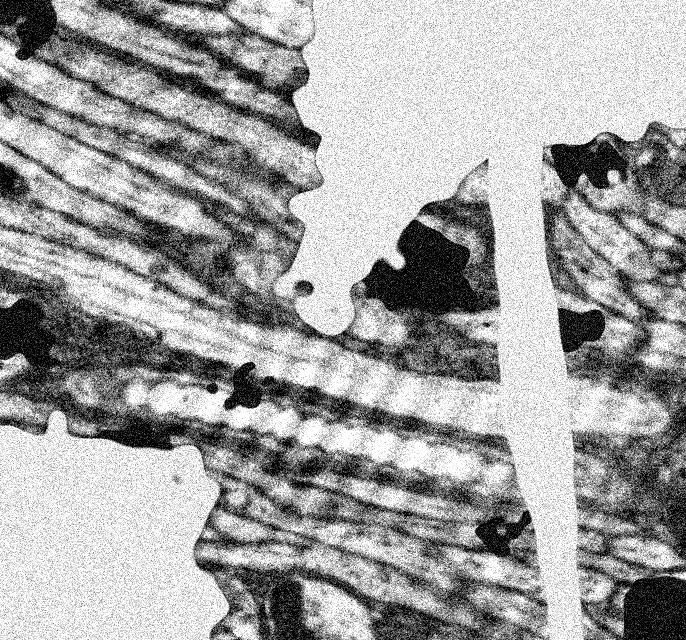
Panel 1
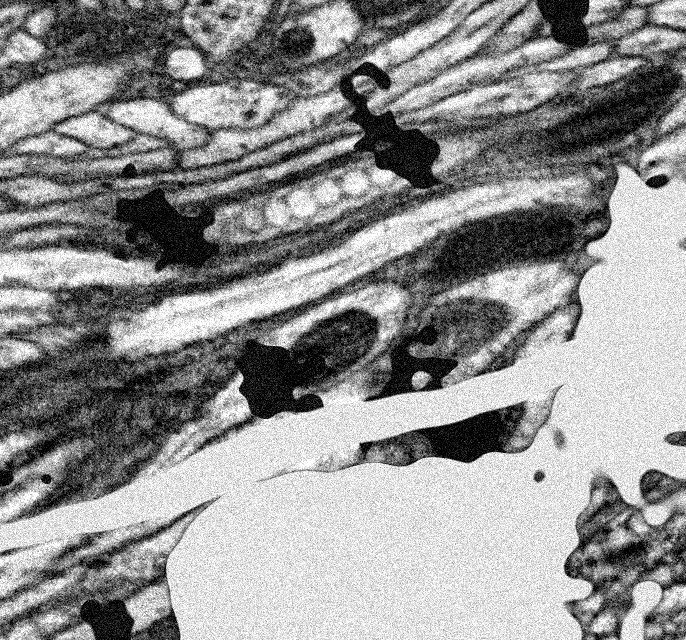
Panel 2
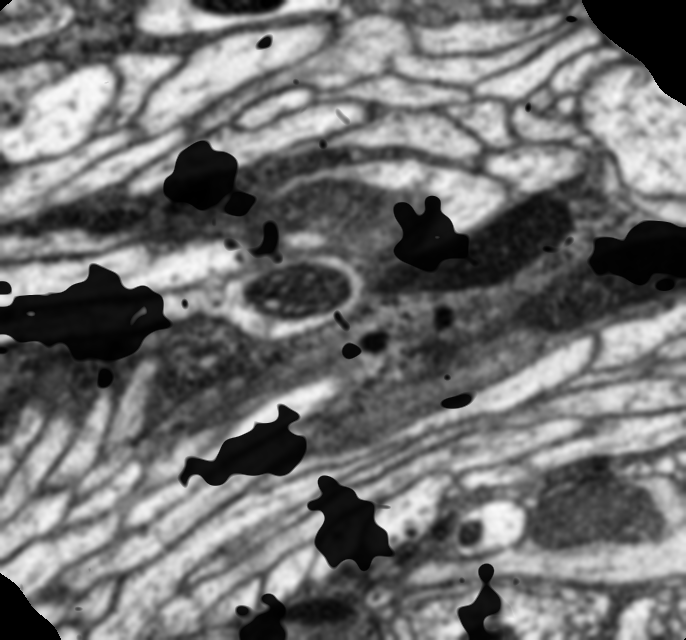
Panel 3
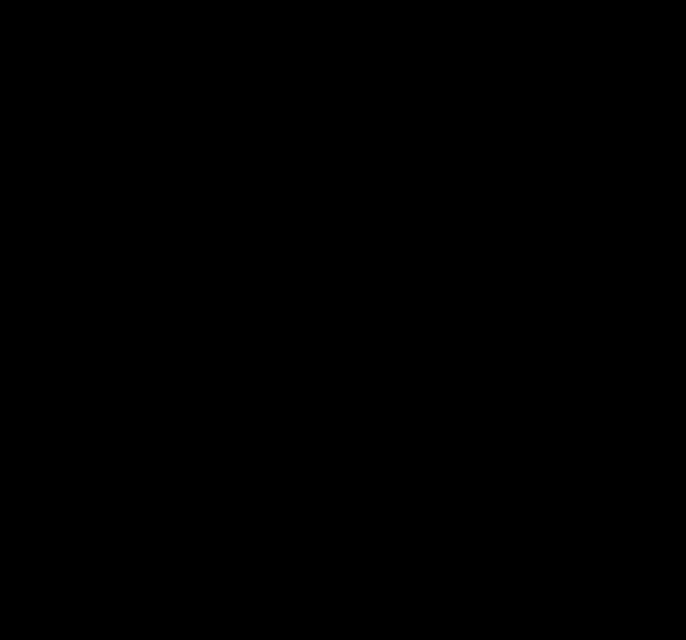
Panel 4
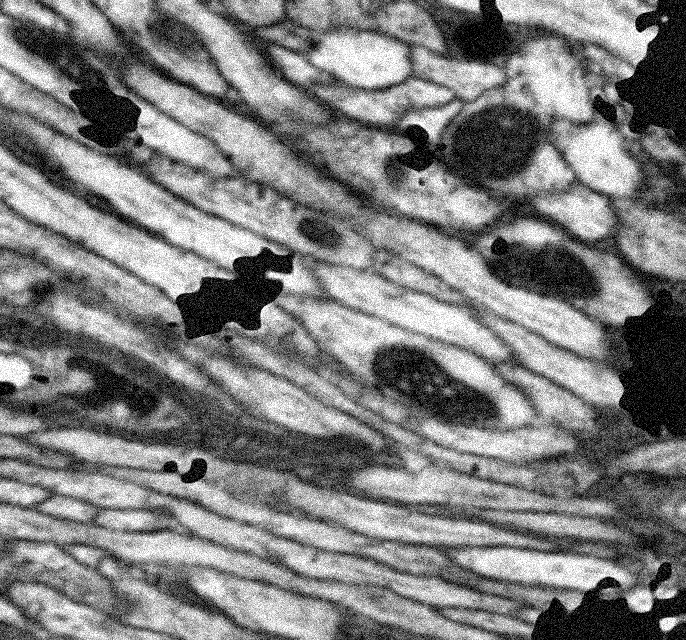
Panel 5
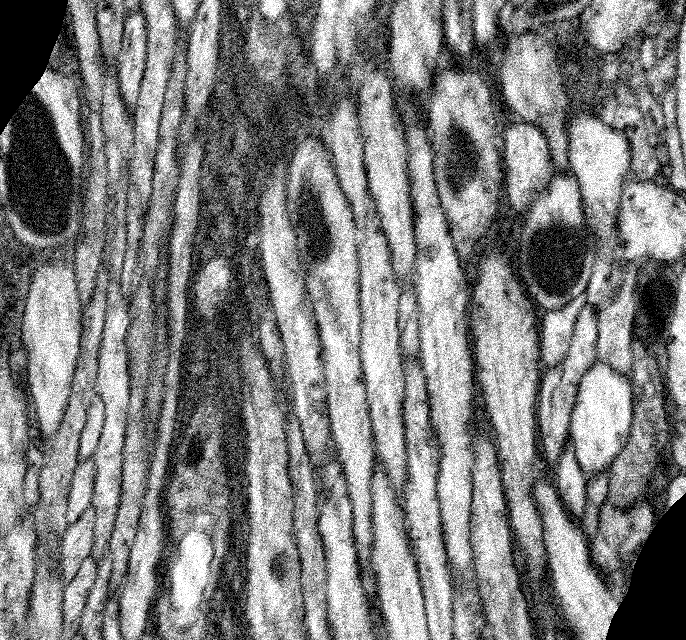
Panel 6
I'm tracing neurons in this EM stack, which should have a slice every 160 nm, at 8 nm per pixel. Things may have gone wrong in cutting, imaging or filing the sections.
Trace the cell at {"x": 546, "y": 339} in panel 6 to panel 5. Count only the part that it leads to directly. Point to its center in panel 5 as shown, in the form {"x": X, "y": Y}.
{"x": 428, "y": 124}

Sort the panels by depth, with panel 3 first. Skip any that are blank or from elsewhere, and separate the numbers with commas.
3, 2, 1, 6, 5

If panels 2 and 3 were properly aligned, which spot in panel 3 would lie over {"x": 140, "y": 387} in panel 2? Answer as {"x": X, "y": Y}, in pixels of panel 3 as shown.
{"x": 136, "y": 379}

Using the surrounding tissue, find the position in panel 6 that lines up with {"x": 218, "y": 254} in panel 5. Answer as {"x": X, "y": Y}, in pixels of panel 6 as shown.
{"x": 362, "y": 460}

